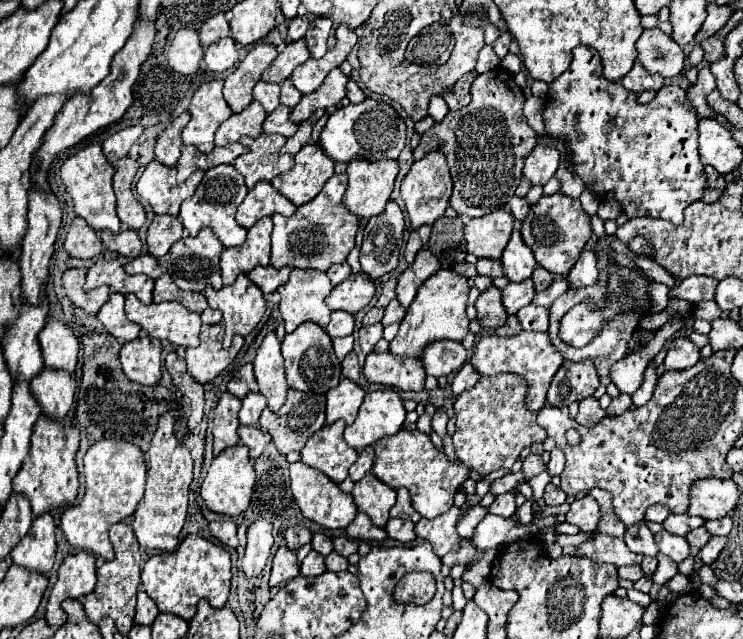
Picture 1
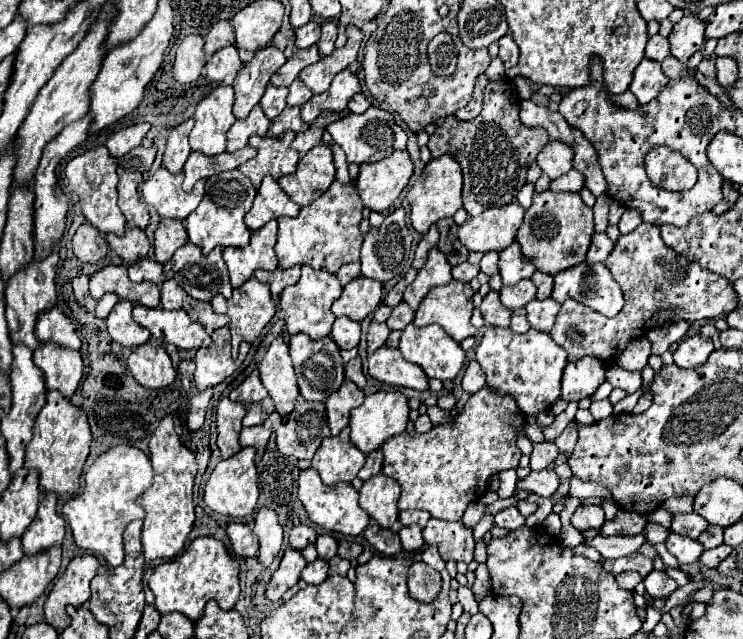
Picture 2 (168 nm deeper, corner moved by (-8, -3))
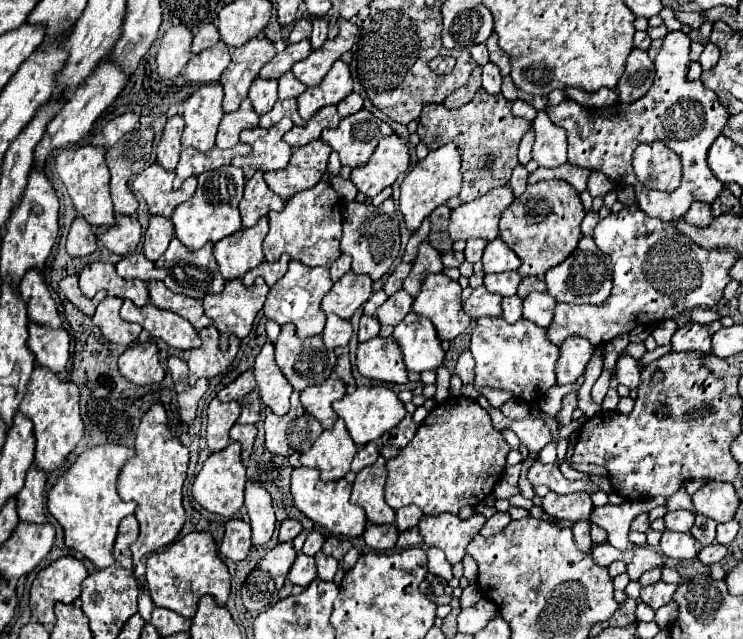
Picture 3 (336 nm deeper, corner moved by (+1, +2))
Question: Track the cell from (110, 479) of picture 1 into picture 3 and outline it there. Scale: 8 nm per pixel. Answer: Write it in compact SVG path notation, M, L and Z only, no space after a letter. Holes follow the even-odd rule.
M103 444L89 448L57 478L47 492L47 510L65 530L65 546L81 552L97 568L107 568L115 562L113 544L119 522L135 512L135 502L123 502L117 494L117 478L121 466L135 456L133 448L119 444Z

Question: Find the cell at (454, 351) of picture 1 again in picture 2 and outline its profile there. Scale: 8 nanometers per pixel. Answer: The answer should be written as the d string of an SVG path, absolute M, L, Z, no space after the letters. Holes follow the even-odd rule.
M408 325L400 337L400 351L408 361L418 363L430 379L440 381L454 379L466 361L466 351L436 325L422 329Z

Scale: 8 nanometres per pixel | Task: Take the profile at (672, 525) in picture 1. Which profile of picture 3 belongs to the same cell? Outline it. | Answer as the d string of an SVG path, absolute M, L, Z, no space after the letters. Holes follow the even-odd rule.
M677 510L677 512L667 512L663 520L665 520L665 528L667 530L689 532L693 522L695 522L695 514L687 512L687 510Z

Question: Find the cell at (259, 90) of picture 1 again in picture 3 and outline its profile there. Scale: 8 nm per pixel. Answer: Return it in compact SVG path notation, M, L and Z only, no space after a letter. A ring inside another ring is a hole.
M255 78L255 82L249 88L249 100L257 114L269 112L277 102L277 80Z

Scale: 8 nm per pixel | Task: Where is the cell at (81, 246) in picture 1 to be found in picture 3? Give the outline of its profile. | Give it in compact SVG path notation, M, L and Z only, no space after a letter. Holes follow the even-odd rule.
M75 218L67 236L67 252L71 256L87 256L97 248L97 238L93 228L83 218Z

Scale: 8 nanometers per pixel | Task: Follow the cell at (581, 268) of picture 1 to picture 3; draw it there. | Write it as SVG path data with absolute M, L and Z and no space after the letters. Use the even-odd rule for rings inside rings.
M587 212L585 218L583 218L583 222L581 222L581 232L587 234L587 236L591 236L593 230L595 230L595 226L597 226L597 222L599 222L599 214L597 212Z

